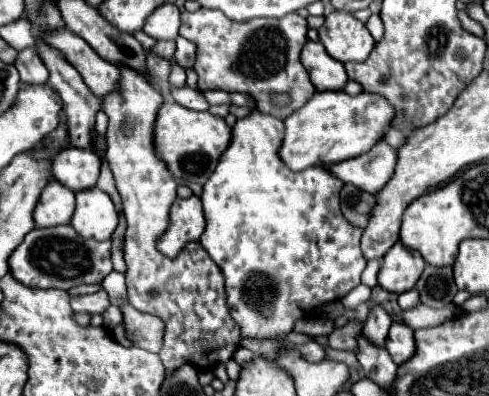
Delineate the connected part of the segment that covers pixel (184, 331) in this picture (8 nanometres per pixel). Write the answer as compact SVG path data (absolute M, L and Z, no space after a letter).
M118 66L120 68L120 94L108 94L108 98L102 98L100 110L106 112L110 118L108 122L108 134L106 134L106 156L110 170L116 180L116 188L122 196L124 204L124 216L126 216L126 250L124 260L128 266L126 272L126 286L130 294L130 302L134 308L158 316L164 326L164 346L158 352L166 374L180 368L182 364L194 364L198 368L208 370L208 366L214 366L218 362L226 362L234 356L240 340L240 328L236 322L232 322L232 316L228 314L226 306L226 294L224 294L224 276L220 274L216 262L208 256L208 252L198 244L190 242L174 260L166 258L156 250L156 238L166 230L168 226L168 210L172 202L176 200L176 182L172 174L168 172L166 164L156 156L154 144L152 144L152 128L156 120L156 112L160 108L162 94L148 82L146 74L140 74L138 70L132 70L130 66Z

